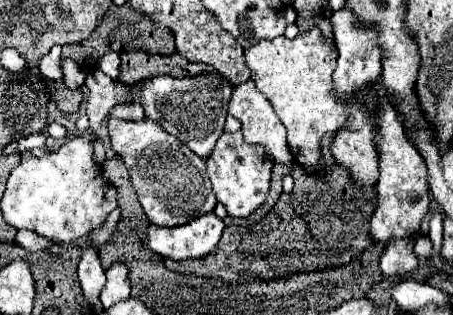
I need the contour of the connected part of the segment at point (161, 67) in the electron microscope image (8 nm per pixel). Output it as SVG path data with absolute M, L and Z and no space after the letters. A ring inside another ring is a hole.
M128 52L128 54L122 54L120 82L134 84L134 82L148 80L148 78L154 78L160 74L184 78L184 76L196 76L202 72L214 72L214 68L208 64L188 62L178 52L174 52L170 56L146 54L146 52Z

